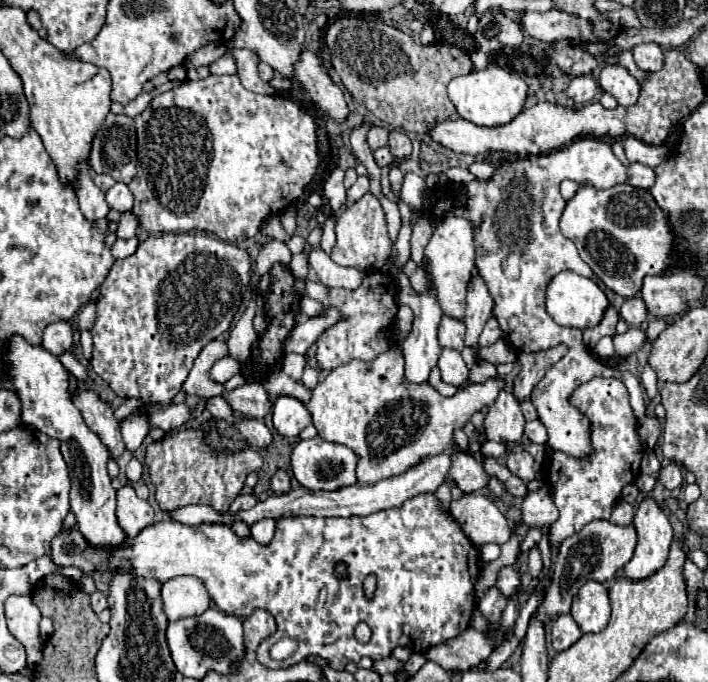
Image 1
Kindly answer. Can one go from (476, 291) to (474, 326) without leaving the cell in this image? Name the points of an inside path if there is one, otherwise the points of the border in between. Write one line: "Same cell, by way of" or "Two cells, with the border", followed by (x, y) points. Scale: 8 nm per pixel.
Same cell, by way of (475, 323)

